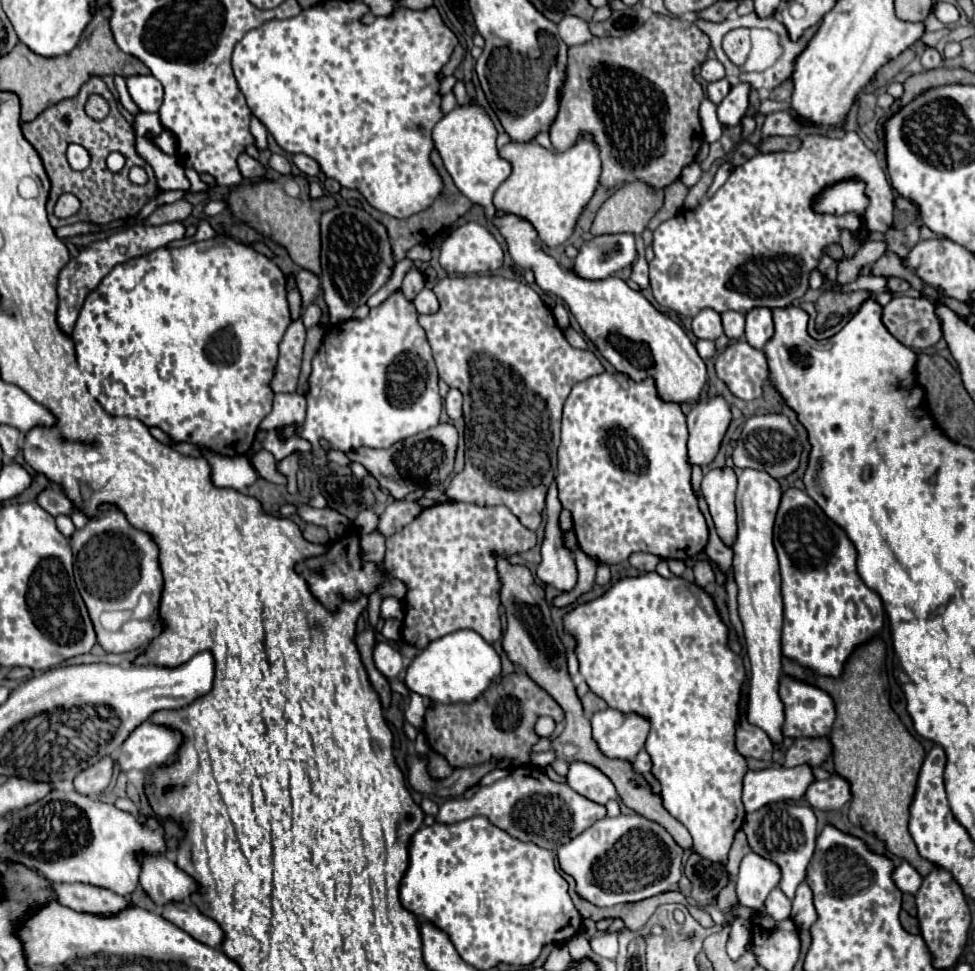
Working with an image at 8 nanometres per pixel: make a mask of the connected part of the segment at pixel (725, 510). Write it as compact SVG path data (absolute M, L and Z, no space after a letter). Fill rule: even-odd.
M729 467L713 469L705 473L701 483L701 493L709 505L717 535L727 547L733 547L737 539L737 511L735 511L735 489L737 477Z

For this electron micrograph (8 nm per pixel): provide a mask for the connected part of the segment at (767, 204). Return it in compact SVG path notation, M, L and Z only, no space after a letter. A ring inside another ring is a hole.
M849 131L839 139L807 135L795 153L769 153L751 157L731 171L725 185L711 199L704 199L695 209L679 213L653 231L655 257L649 263L653 297L665 309L685 317L695 317L707 307L719 313L727 309L747 313L753 307L773 309L791 305L795 299L805 295L809 287L809 273L817 267L823 247L837 243L841 229L859 229L861 225L857 215L817 215L811 211L811 201L823 187L855 175L865 181L865 193L871 201L863 217L865 227L869 231L885 233L893 221L893 191L883 169L879 167L875 153L863 145L857 133Z

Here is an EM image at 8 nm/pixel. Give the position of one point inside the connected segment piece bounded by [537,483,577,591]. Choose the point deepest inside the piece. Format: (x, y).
(557, 568)

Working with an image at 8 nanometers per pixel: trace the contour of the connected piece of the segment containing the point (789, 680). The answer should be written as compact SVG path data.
M783 675L779 681L779 697L785 705L785 721L783 721L783 737L827 737L831 733L835 721L835 705L833 699L819 687L797 681L789 675Z

